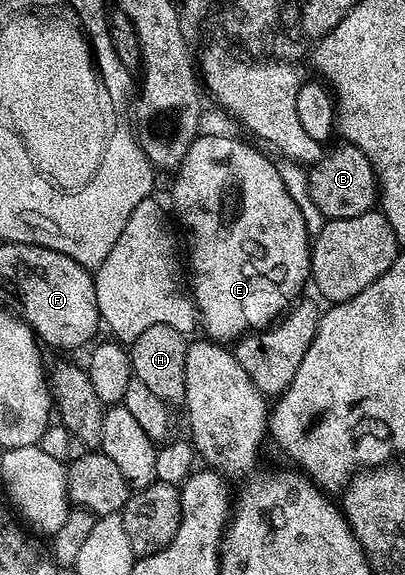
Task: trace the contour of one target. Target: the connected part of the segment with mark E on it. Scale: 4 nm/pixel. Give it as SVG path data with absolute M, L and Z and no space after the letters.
M202 132L194 138L186 147L186 154L176 167L178 175L174 178L174 210L178 213L178 222L186 229L186 242L190 245L190 262L188 258L188 282L192 287L192 297L194 306L198 309L201 329L206 329L211 339L229 340L237 339L245 332L254 332L259 328L266 328L271 325L299 297L298 289L302 285L307 285L310 278L310 248L312 245L311 235L308 233L304 217L300 208L292 196L288 194L288 189L284 188L284 183L279 172L274 167L271 159L266 159L257 145L249 141L241 142L241 137L230 137L228 135L214 135L211 132Z

